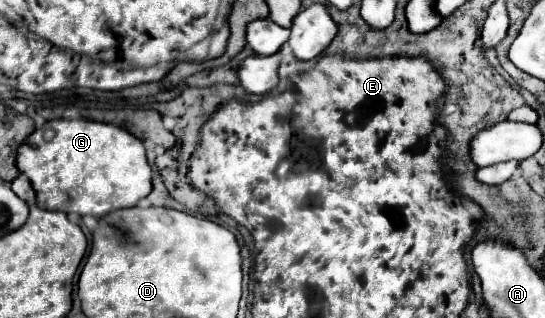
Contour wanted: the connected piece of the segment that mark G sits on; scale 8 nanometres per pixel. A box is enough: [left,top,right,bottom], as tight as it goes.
[18,119,152,217]

